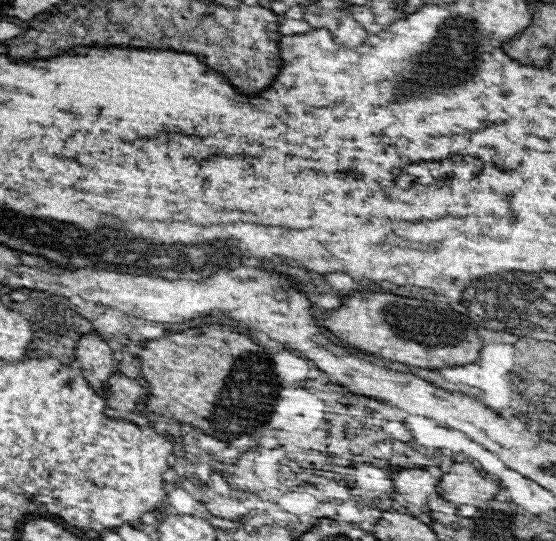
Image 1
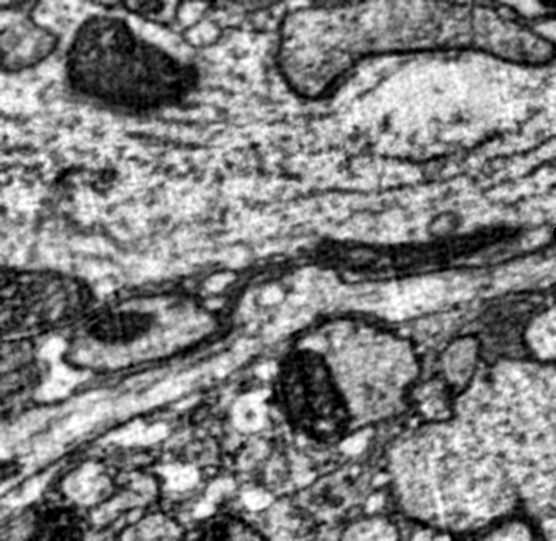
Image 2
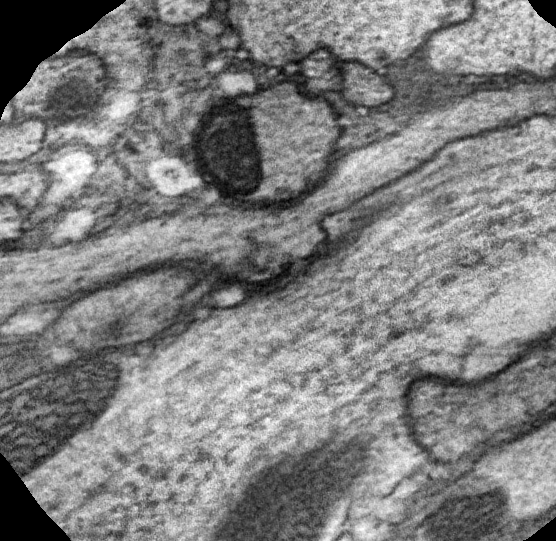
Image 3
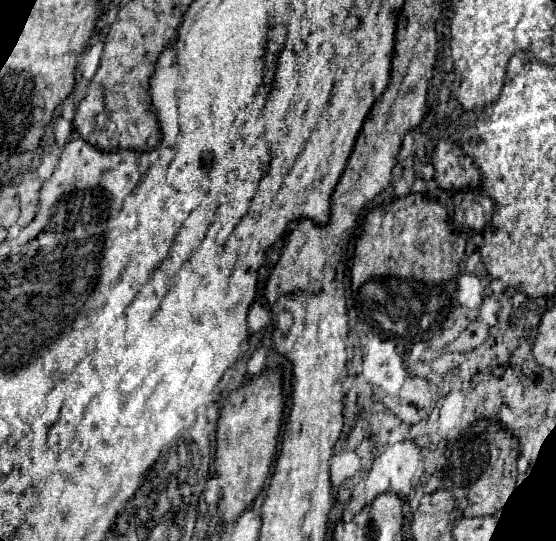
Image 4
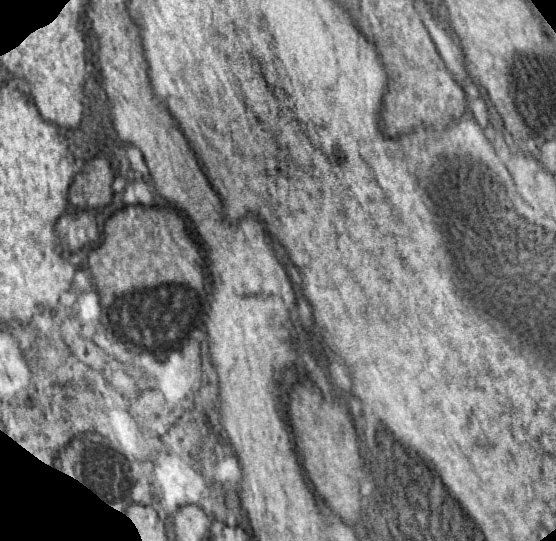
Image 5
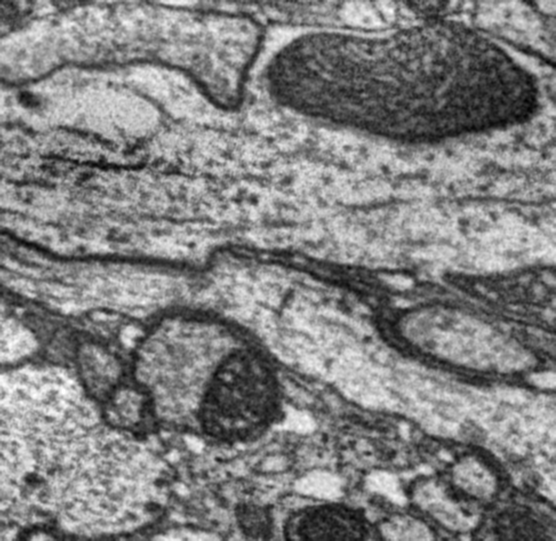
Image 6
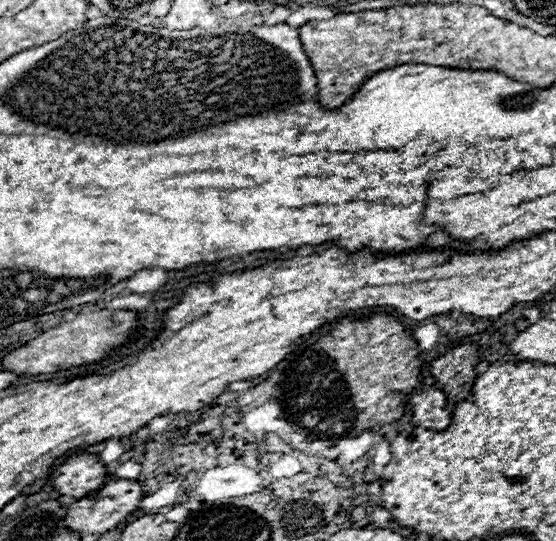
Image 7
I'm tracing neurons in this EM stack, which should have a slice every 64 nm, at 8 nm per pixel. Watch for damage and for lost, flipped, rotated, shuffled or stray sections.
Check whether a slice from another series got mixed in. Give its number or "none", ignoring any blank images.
none

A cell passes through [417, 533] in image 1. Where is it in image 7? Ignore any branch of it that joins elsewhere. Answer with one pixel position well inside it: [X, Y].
[143, 537]

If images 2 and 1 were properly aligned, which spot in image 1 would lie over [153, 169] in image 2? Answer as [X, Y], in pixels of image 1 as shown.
[402, 169]

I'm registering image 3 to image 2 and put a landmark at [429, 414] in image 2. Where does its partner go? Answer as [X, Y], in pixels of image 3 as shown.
[309, 64]

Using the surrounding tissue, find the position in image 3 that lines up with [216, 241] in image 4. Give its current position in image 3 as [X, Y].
[314, 328]

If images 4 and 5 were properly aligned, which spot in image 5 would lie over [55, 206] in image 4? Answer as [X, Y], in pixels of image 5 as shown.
[494, 187]

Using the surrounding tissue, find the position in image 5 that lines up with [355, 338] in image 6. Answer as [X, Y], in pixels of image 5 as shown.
[271, 373]

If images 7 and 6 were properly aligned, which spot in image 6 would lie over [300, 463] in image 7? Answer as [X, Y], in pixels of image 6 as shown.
[255, 463]

